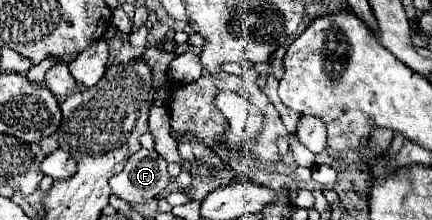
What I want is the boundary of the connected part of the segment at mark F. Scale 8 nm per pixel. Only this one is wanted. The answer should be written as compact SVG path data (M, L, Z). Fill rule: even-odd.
M139 149L129 157L125 169L109 179L113 195L127 203L145 203L157 197L169 183L167 161L157 153Z

